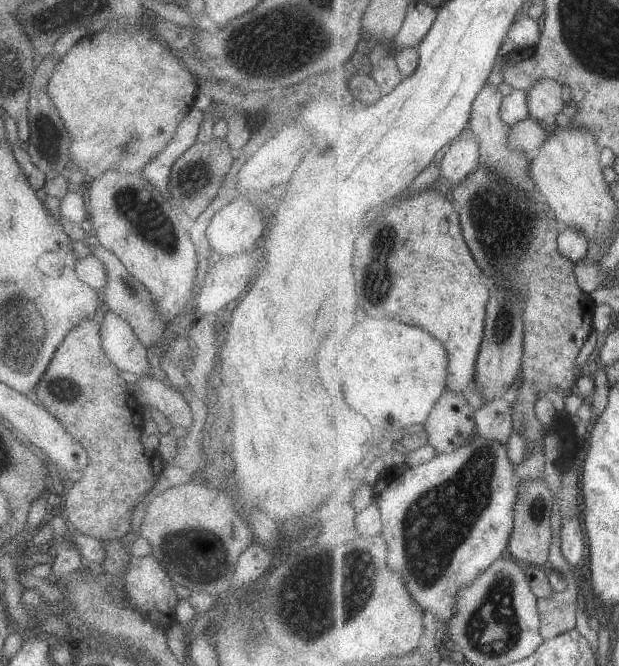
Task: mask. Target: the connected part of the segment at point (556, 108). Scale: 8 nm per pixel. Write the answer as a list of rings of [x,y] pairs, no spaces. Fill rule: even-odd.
[[[539,80],[529,92],[531,117],[545,127],[555,122],[555,115],[563,110],[566,101],[563,99],[563,86],[557,80]]]

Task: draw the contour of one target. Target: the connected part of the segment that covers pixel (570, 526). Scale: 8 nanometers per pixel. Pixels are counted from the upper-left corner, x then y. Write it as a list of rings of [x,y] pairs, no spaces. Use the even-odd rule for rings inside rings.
[[[582,514],[565,520],[567,524],[562,524],[560,529],[560,549],[563,559],[573,568],[583,560],[585,556],[585,536]]]

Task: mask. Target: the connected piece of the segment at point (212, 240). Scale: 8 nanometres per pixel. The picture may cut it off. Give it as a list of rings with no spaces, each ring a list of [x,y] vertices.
[[[235,198],[211,214],[205,230],[206,240],[217,254],[246,252],[261,241],[265,216],[267,211],[252,205],[248,199]]]

